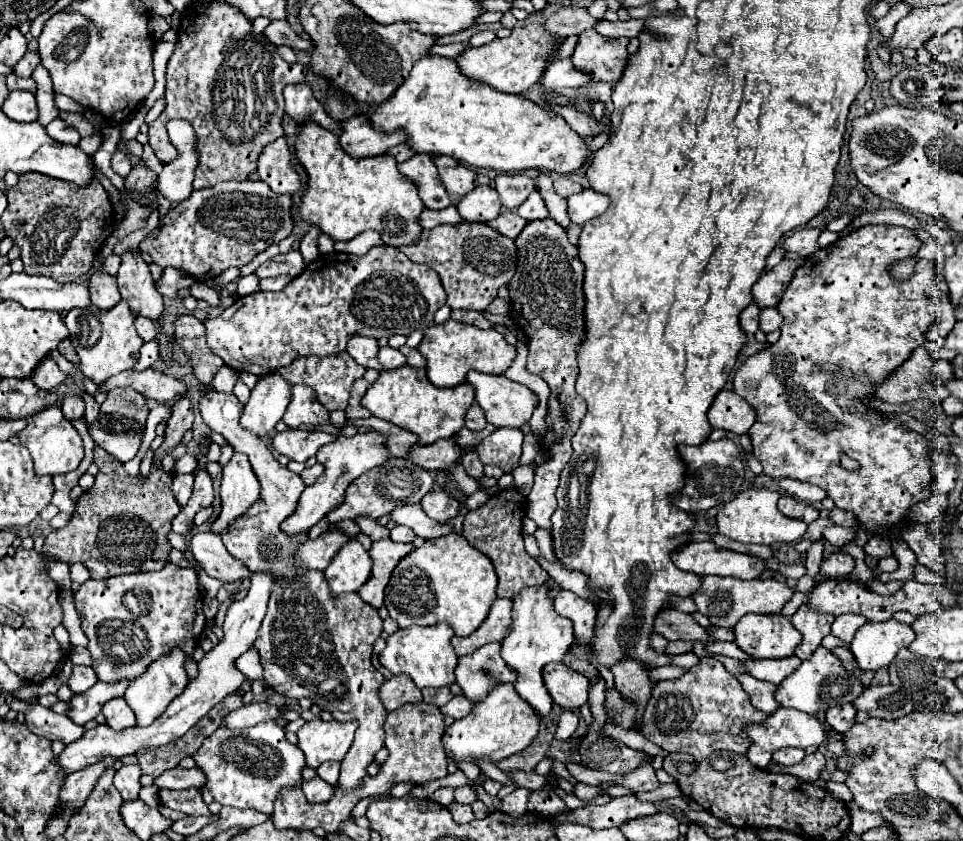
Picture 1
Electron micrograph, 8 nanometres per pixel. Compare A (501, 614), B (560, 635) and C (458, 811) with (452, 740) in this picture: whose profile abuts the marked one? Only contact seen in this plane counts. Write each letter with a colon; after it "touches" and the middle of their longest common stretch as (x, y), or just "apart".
A: apart
B: touches (526, 701)
C: apart

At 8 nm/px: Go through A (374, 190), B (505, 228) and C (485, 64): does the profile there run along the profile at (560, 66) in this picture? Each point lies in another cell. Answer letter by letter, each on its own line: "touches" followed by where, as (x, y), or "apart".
A: apart
B: apart
C: touches (545, 71)

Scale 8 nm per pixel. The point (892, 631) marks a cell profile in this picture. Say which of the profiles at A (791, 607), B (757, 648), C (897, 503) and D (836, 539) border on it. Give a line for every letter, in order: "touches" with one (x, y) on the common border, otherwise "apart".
A: apart
B: apart
C: apart
D: apart

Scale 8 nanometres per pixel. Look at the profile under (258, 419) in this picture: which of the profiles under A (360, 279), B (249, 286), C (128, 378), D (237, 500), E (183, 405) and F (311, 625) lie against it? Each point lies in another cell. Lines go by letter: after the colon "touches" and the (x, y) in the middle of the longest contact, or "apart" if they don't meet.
A: touches (267, 373)
B: apart
C: apart
D: apart
E: apart
F: touches (248, 428)

